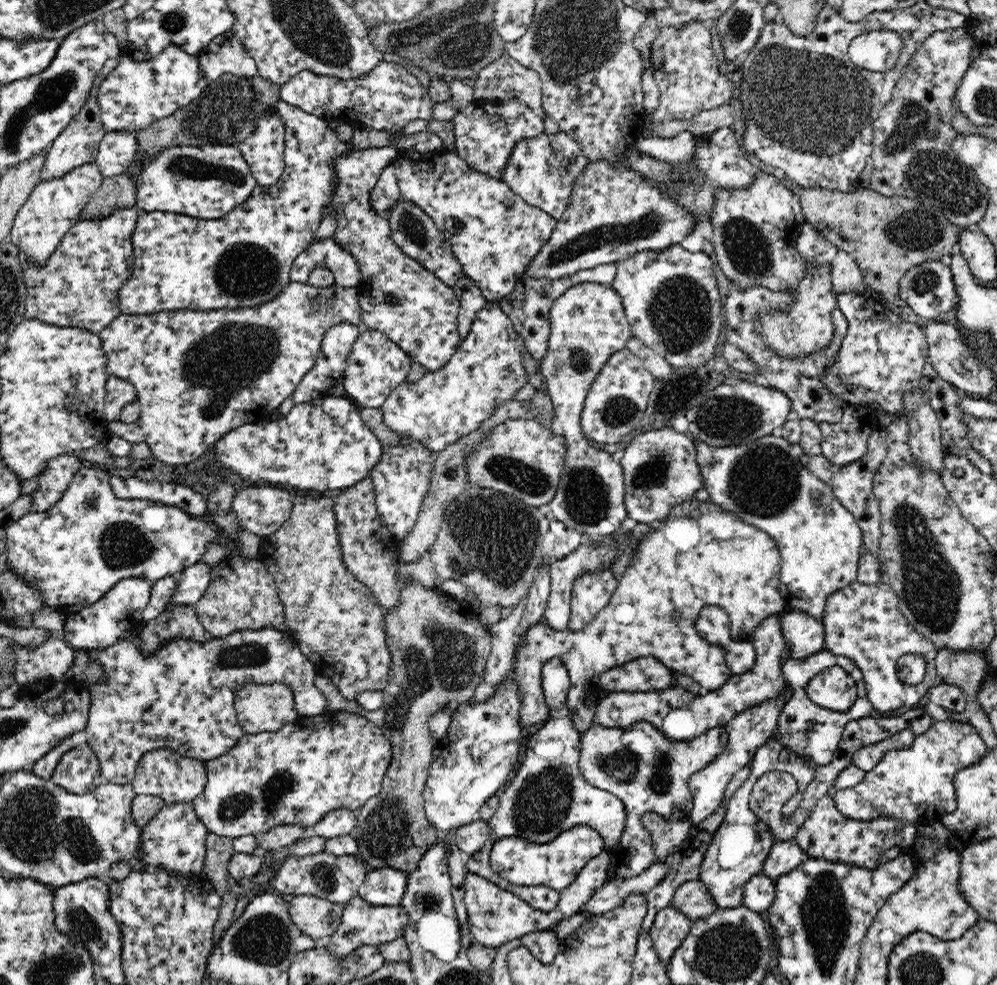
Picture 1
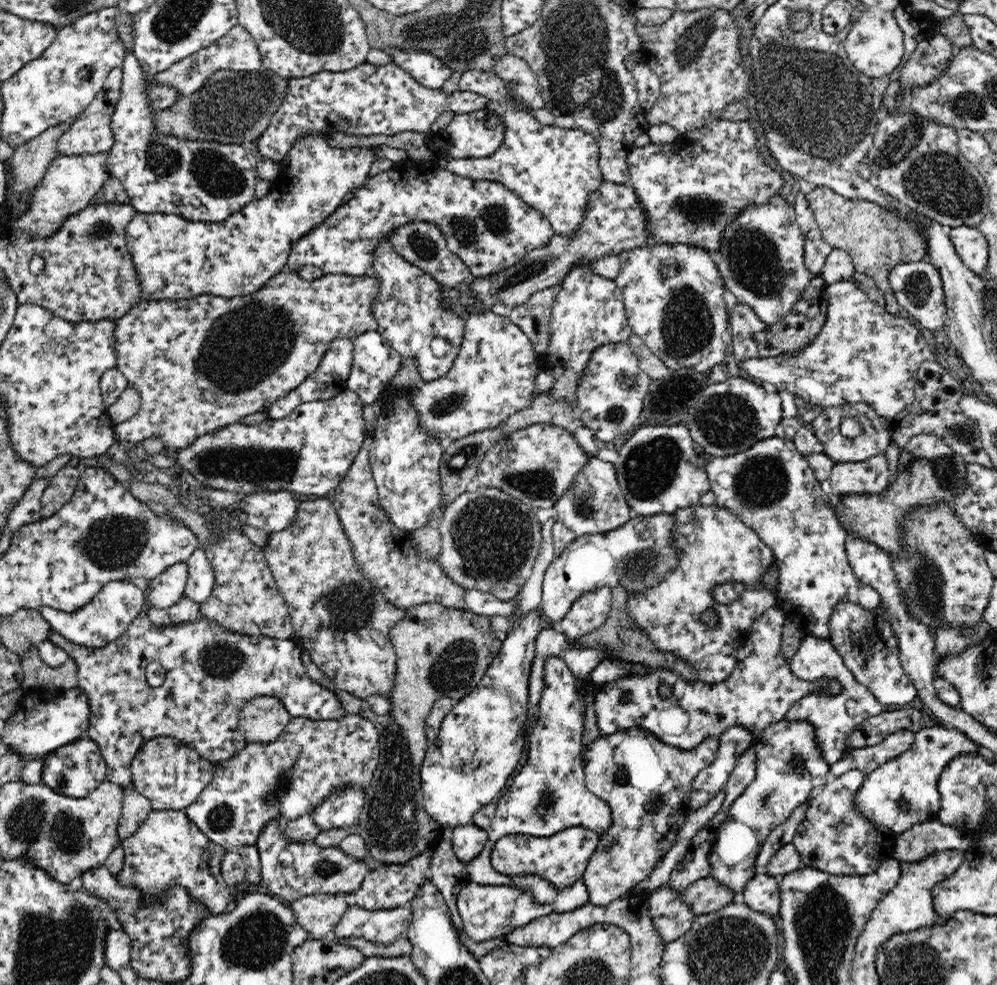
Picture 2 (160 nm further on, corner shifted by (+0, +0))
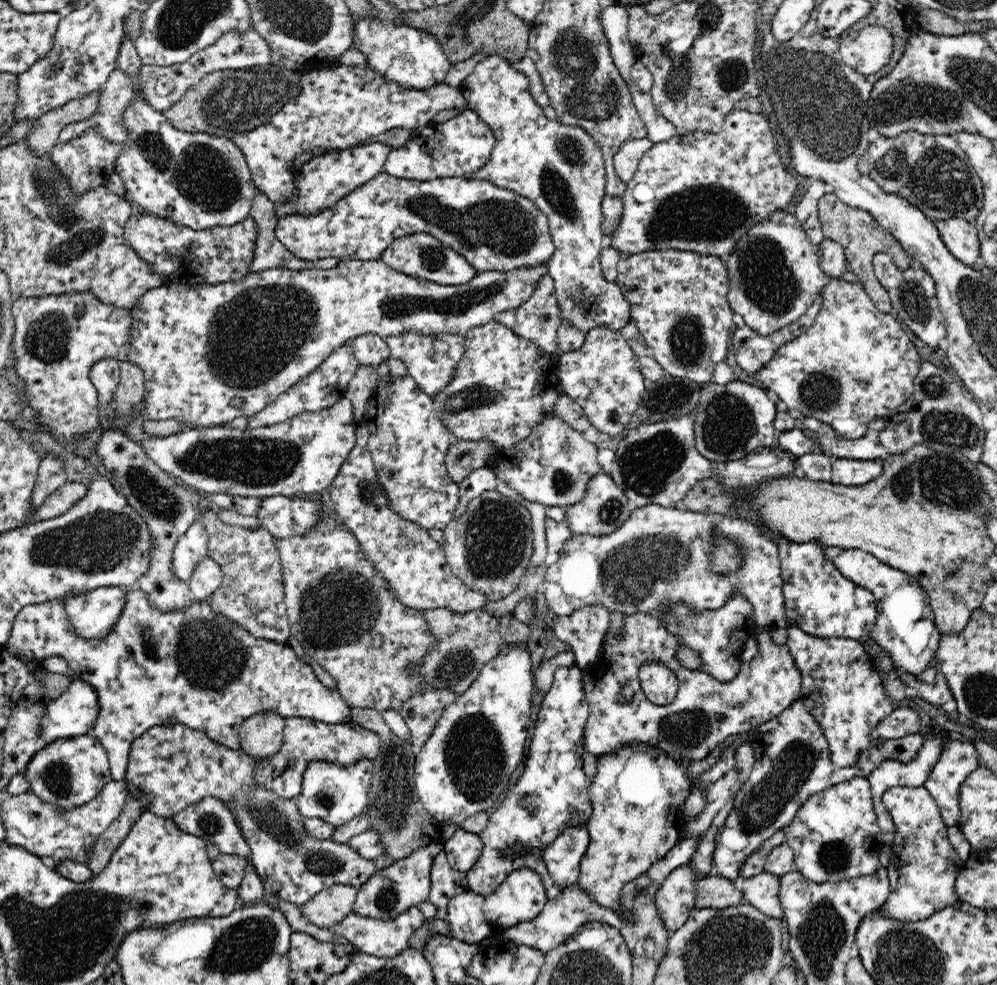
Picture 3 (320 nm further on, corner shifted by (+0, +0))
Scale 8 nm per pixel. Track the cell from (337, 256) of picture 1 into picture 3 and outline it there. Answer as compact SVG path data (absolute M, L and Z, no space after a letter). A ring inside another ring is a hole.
M381 172L374 176L372 180L365 182L362 186L355 188L352 192L346 194L346 196L343 196L336 204L332 204L332 206L328 208L322 208L320 212L314 212L314 214L296 212L296 214L280 216L278 222L276 222L276 228L274 228L276 239L278 239L296 258L310 261L315 261L320 258L330 258L330 256L343 258L343 260L378 260L380 259L380 254L384 252L385 248L390 246L393 240L421 232L431 234L434 238L440 240L440 242L446 243L452 250L459 252L478 272L506 272L513 271L514 269L529 269L540 265L546 265L553 252L556 250L549 231L548 215L544 214L532 200L519 195L517 192L498 187L498 185L492 184L488 180L478 178L466 179L465 177L444 177L427 181L418 181L396 178L391 174Z

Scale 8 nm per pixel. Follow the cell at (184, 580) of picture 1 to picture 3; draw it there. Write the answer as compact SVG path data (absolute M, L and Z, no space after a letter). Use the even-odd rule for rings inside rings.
M206 557L196 566L188 583L195 600L209 600L222 581L222 568L211 557Z

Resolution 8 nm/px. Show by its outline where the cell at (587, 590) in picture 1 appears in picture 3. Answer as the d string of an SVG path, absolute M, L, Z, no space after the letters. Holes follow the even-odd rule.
M592 605L559 619L555 628L556 636L574 653L575 665L586 668L598 658L611 622L610 611L602 605Z

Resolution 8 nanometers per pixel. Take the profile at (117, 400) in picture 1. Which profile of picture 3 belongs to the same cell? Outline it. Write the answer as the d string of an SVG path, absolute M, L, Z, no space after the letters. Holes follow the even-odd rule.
M112 356L100 358L92 364L88 374L92 384L96 387L99 403L106 406L116 392L121 374L121 361Z

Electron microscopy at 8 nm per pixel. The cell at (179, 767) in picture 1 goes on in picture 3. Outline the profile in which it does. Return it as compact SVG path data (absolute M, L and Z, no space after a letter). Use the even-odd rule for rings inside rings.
M174 723L174 724L164 724L150 727L146 732L143 732L136 740L132 741L130 744L130 752L128 754L128 765L126 769L126 776L124 780L126 781L126 786L128 787L129 794L133 796L136 800L140 801L140 807L142 807L142 812L150 811L154 814L157 814L159 817L172 817L177 812L180 812L183 808L187 806L196 804L200 798L214 797L218 799L232 811L238 827L240 827L240 833L244 837L244 841L248 843L250 847L250 856L248 861L252 863L256 875L260 877L262 881L262 888L265 894L271 894L274 899L282 899L292 904L297 904L301 907L305 902L308 902L314 895L317 895L319 892L330 888L336 884L348 884L350 886L361 887L367 880L370 880L371 876L374 876L378 872L374 860L368 860L364 856L360 856L356 850L350 848L347 843L336 842L332 839L318 839L310 836L306 832L303 823L303 817L300 816L299 808L297 807L296 800L294 798L282 798L278 796L275 792L272 792L269 788L264 788L257 778L255 778L256 772L258 772L258 764L256 758L247 755L241 749L234 750L222 744L218 744L216 740L212 740L203 732L199 730L194 730L193 728L187 727L185 724Z

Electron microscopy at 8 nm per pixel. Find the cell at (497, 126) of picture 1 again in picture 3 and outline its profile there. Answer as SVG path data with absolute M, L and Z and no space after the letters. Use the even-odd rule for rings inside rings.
M464 108L457 116L444 122L428 121L420 128L410 129L410 140L404 147L393 149L385 162L385 172L396 178L427 181L444 177L476 178L475 172L490 160L495 146L495 136L490 127L474 111Z

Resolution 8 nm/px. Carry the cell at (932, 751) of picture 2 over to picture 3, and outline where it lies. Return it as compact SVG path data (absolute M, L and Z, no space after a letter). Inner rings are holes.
M931 733L926 734L926 738L922 748L918 751L918 754L912 759L912 762L908 764L901 764L900 762L894 762L889 760L884 762L880 768L876 768L874 772L868 778L871 784L871 793L873 805L875 808L875 813L877 816L877 823L880 827L880 831L884 834L885 844L889 845L893 842L894 837L894 824L892 823L890 813L886 809L883 803L883 794L892 787L918 787L924 785L928 774L935 768L938 763L938 758L940 758L940 752L942 752L943 744L942 740L938 735L933 736Z

